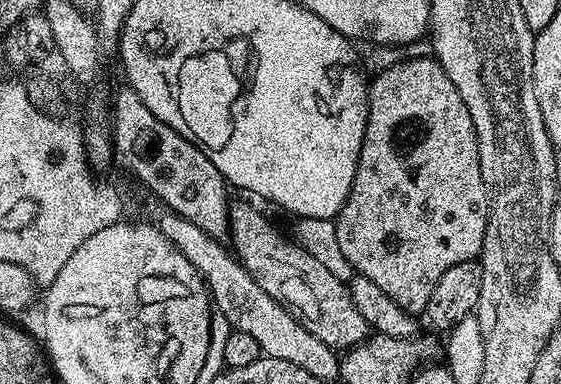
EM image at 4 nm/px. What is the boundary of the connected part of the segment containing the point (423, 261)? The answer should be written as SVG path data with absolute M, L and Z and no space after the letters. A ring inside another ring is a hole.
M429 55L426 56L420 57L419 60L402 60L399 64L384 69L375 80L369 81L368 122L364 130L364 142L360 146L356 178L352 178L352 190L334 220L336 242L340 244L340 251L343 252L344 258L348 258L355 273L364 278L372 278L372 282L376 282L376 286L380 286L380 290L384 290L384 294L388 294L388 298L396 302L396 306L411 314L425 313L428 298L432 298L432 290L436 290L436 282L440 282L444 270L456 266L456 262L473 260L481 253L484 230L488 226L490 213L490 194L486 191L486 183L480 174L478 139L476 130L472 126L472 114L468 114L468 106L464 106L464 98L460 98L456 86L452 86L452 78L444 74L437 60Z

